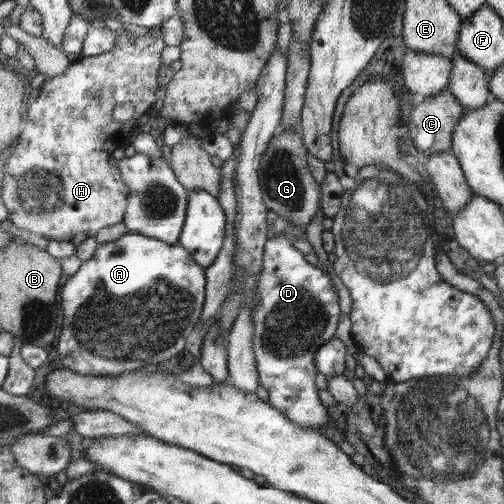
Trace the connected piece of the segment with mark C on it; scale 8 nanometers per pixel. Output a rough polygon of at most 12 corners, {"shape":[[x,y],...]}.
{"shape":[[447,88],[413,104],[414,144],[429,156],[450,150],[465,108]]}

